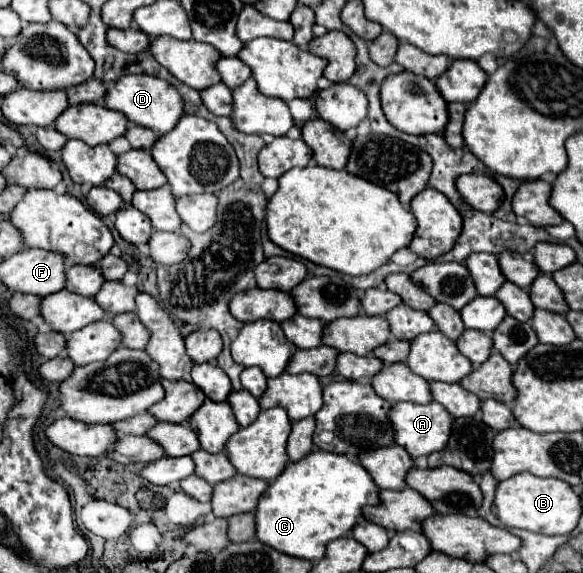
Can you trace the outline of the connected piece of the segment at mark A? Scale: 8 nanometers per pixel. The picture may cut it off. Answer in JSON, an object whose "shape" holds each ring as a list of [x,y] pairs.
{"shape":[[[398,402],[394,404],[390,412],[390,422],[396,426],[396,442],[408,450],[412,458],[418,458],[422,454],[432,454],[442,450],[446,442],[450,440],[450,426],[454,424],[454,418],[446,414],[444,406],[438,406],[438,402],[430,404],[412,404],[412,402]]]}

